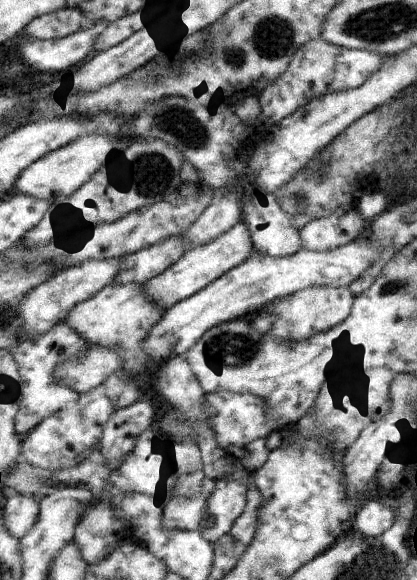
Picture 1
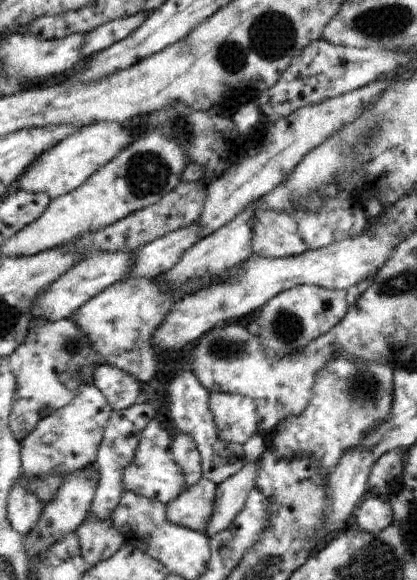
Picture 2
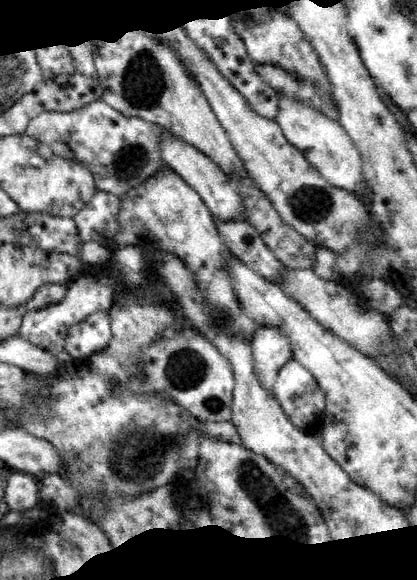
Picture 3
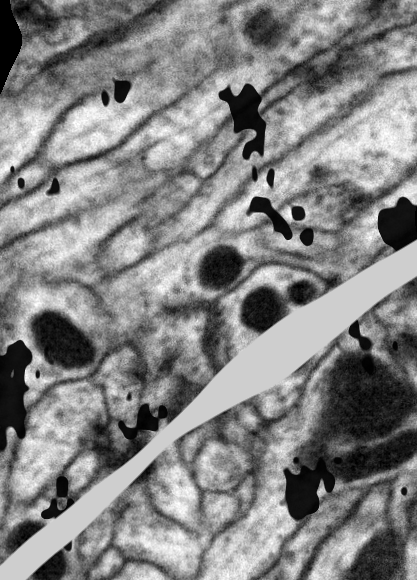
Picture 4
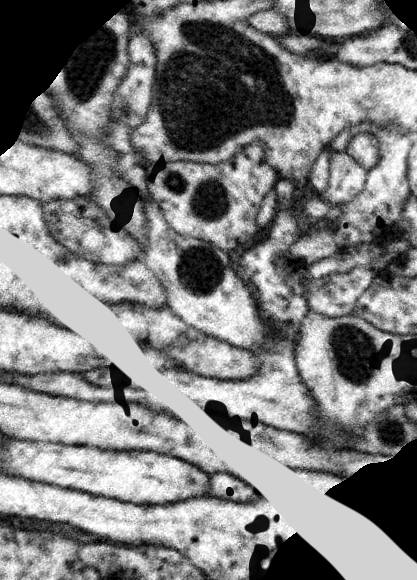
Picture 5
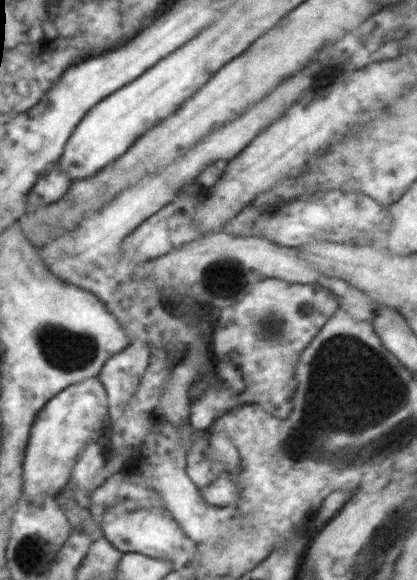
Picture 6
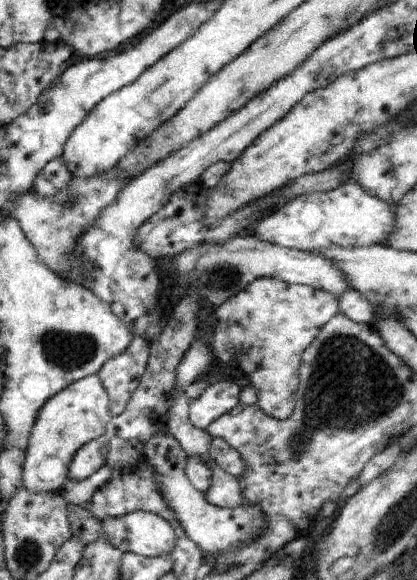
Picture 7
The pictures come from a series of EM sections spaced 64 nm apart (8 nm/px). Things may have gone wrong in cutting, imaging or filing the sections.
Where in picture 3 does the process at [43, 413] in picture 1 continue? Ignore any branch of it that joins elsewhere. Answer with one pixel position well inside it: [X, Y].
[121, 152]

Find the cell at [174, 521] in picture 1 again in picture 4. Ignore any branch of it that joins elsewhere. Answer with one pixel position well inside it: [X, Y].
[221, 510]

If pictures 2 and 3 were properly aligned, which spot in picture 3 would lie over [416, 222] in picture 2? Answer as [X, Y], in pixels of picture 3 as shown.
[313, 482]

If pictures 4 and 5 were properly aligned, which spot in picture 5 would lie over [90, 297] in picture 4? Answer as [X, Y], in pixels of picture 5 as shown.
[301, 358]

